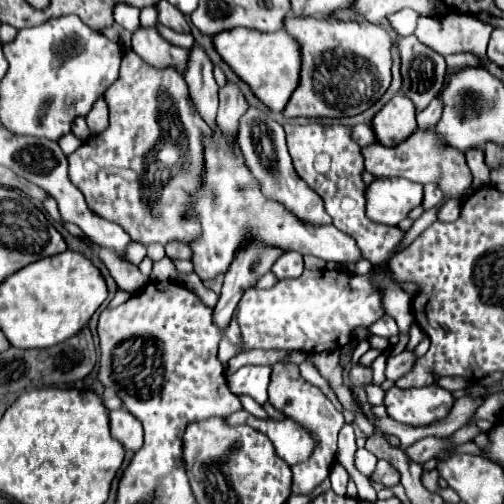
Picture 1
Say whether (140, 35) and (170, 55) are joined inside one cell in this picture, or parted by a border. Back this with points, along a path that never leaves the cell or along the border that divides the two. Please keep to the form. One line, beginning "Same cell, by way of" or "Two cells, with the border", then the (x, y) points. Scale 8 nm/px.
Same cell, by way of (154, 53)

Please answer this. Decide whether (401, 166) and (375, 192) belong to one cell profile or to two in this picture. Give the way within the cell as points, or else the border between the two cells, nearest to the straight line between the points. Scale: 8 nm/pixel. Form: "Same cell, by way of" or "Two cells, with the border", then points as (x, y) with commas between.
Two cells, with the border (376, 179), (401, 177), (406, 178), (411, 182), (424, 185)

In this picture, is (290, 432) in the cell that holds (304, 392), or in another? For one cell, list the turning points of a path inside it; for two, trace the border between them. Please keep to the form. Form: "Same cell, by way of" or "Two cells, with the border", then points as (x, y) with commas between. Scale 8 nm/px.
Two cells, with the border (283, 417), (290, 418), (296, 421), (297, 424), (300, 424), (310, 434), (314, 442), (313, 451), (308, 460), (305, 460), (303, 463), (290, 465)

